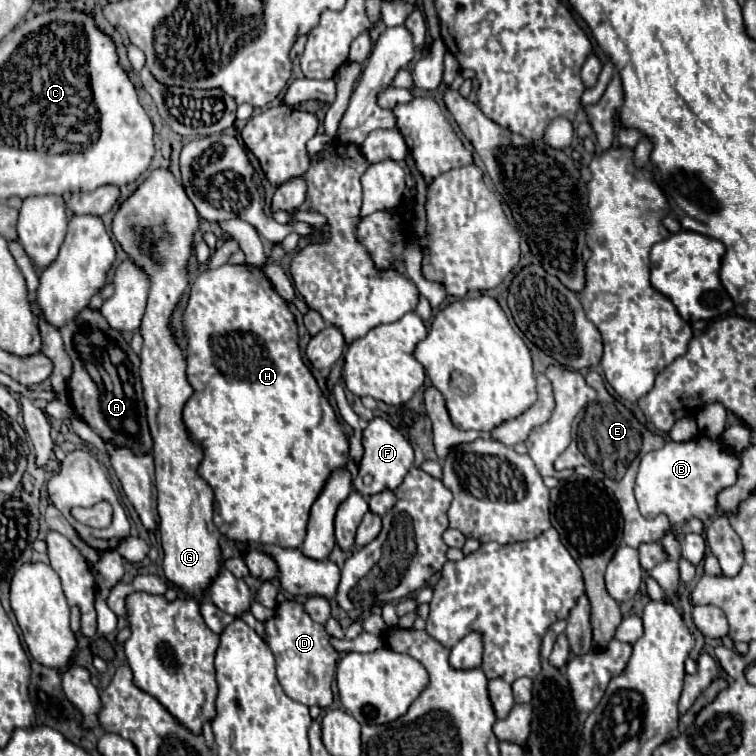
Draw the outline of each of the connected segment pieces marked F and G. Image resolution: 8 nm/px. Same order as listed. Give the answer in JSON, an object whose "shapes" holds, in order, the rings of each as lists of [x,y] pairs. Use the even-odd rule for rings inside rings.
{"shapes":[[[[376,416],[368,422],[366,430],[362,432],[362,446],[364,446],[364,456],[358,468],[358,476],[354,480],[354,488],[366,498],[382,490],[396,490],[402,484],[404,476],[408,474],[410,466],[414,464],[414,450],[410,442],[384,418]]],[[[156,168],[150,172],[150,176],[136,188],[136,192],[122,202],[122,206],[118,208],[114,220],[112,220],[112,234],[116,238],[116,242],[122,246],[122,250],[128,254],[128,258],[132,262],[136,262],[136,266],[140,266],[144,270],[144,274],[150,280],[150,294],[148,294],[148,306],[146,306],[146,314],[142,318],[140,324],[140,336],[144,340],[142,346],[142,366],[140,366],[140,378],[142,378],[142,386],[144,386],[144,402],[146,402],[146,410],[148,410],[148,426],[150,426],[150,434],[154,440],[154,464],[156,464],[156,486],[158,486],[158,514],[160,514],[160,542],[162,542],[162,550],[164,550],[164,574],[170,582],[174,582],[178,588],[202,596],[206,592],[206,586],[210,584],[210,580],[218,574],[220,568],[220,532],[212,522],[212,502],[214,502],[214,494],[212,488],[204,482],[204,478],[198,474],[198,464],[204,458],[202,448],[192,440],[184,420],[182,420],[182,410],[184,404],[188,402],[188,398],[192,398],[194,390],[188,382],[186,376],[186,358],[184,352],[178,344],[178,338],[174,336],[172,328],[170,328],[170,320],[172,320],[172,312],[174,308],[180,304],[184,290],[188,288],[188,260],[192,254],[192,240],[196,230],[200,228],[200,216],[196,214],[196,208],[192,204],[192,200],[188,198],[182,182],[176,180],[176,176],[168,170],[168,168]],[[140,238],[150,238],[156,242],[154,248],[150,250],[142,250],[140,248]],[[152,252],[156,252],[158,256],[152,258]]]]}

